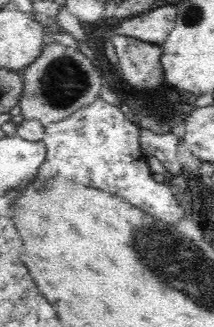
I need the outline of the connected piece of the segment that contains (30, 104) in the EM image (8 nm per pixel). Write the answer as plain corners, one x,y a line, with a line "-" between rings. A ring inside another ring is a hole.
51,43
40,57
23,70
23,91
20,107
24,120
38,120
49,125
67,119
99,98
99,91
106,83
99,71
81,51

